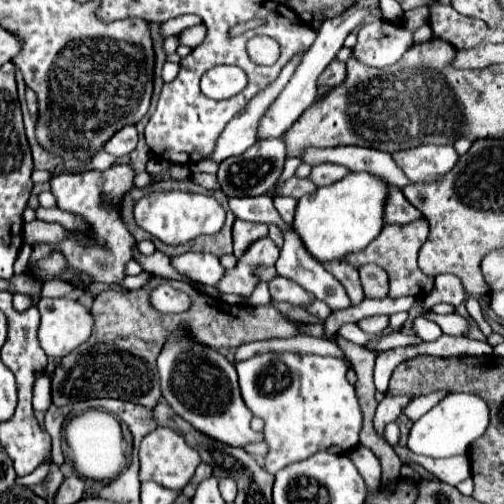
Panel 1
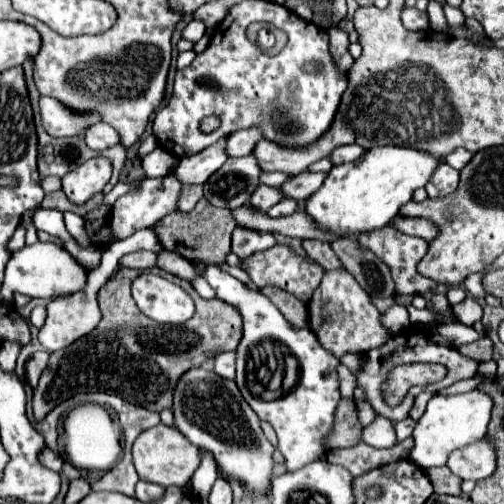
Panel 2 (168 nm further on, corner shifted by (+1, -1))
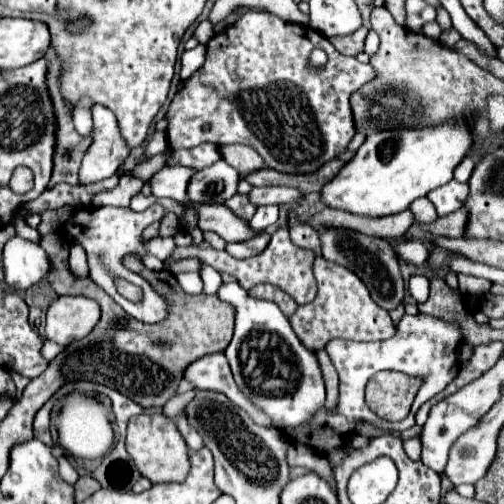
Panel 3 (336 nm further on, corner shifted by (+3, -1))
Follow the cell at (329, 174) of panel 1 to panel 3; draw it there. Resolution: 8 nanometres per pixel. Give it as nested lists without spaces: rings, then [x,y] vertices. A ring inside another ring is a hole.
[[[254,187],[248,193],[248,199],[252,205],[262,207],[262,205],[282,205],[282,203],[292,203],[300,199],[302,195],[296,193],[296,189],[288,187]]]

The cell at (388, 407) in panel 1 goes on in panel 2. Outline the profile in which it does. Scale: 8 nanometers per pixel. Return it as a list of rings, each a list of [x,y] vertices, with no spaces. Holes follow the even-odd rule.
[[[422,391],[420,395],[416,395],[416,399],[414,399],[414,405],[412,405],[412,419],[414,421],[418,421],[420,417],[422,417],[422,413],[424,413],[424,409],[426,409],[426,403],[430,401],[430,397],[432,397],[434,393],[428,393],[428,391]]]

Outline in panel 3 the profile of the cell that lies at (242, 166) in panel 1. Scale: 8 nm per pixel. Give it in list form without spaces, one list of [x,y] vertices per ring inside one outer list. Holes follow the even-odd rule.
[[[216,161],[192,175],[188,183],[188,199],[192,203],[220,203],[236,195],[240,175],[224,161]]]

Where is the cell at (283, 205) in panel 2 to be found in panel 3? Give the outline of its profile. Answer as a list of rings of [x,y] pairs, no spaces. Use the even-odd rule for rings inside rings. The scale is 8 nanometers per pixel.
[[[258,207],[254,217],[248,221],[250,229],[254,233],[262,233],[268,225],[274,225],[278,221],[278,207]]]

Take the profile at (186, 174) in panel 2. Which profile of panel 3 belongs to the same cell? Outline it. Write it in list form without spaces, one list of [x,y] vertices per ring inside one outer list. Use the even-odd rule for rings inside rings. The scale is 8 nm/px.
[[[180,165],[164,167],[148,179],[148,185],[150,185],[154,197],[158,197],[158,199],[172,197],[182,203],[182,201],[186,201],[186,181],[194,173],[196,173],[196,169],[182,169]]]

